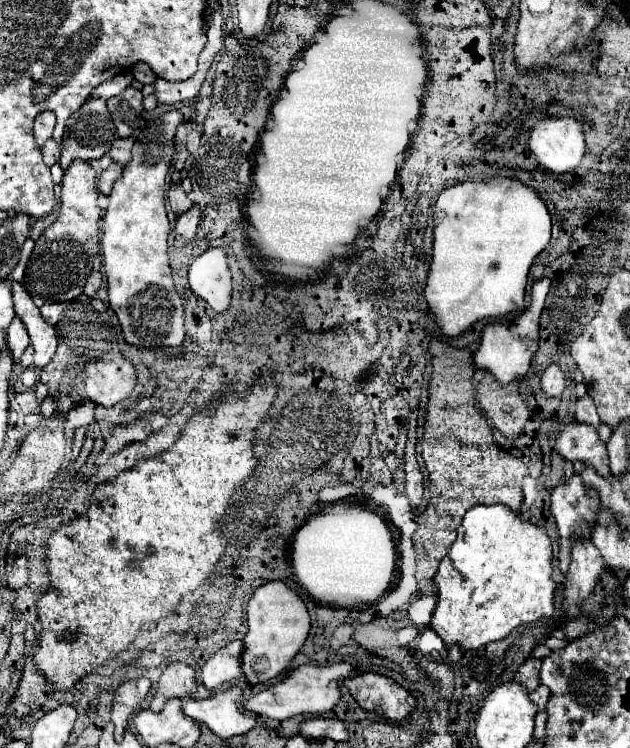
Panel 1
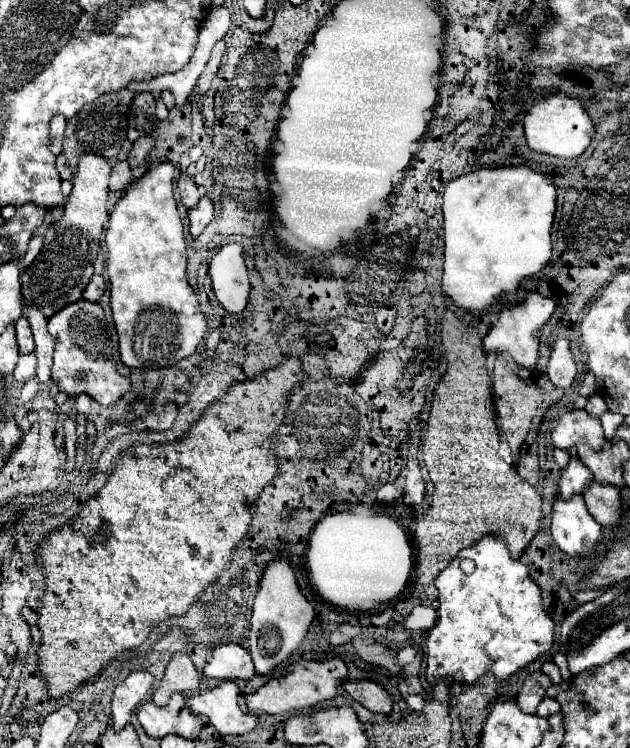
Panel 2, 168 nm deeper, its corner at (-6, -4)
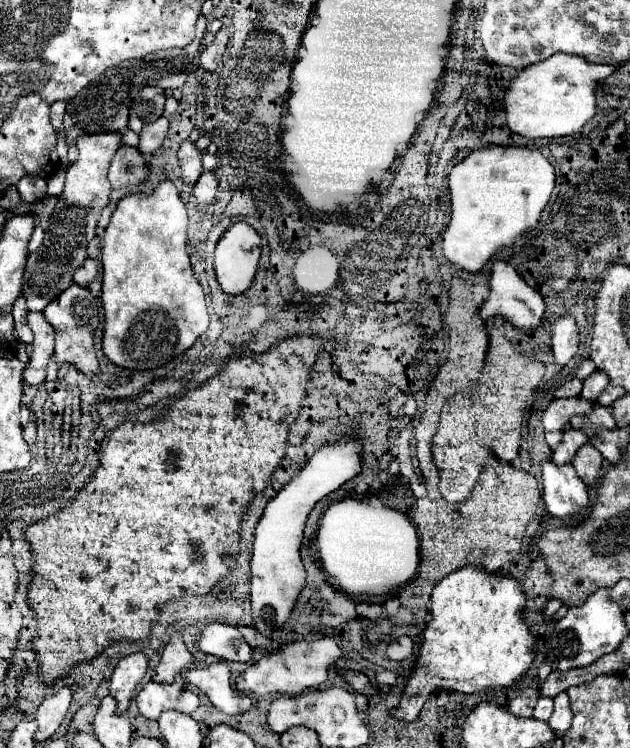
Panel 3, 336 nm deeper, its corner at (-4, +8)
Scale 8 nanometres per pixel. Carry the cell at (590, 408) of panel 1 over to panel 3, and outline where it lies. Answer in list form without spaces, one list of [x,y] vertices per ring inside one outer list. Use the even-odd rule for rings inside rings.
[[[600,370],[592,372],[592,374],[584,380],[582,398],[586,398],[586,400],[596,400],[596,398],[602,394],[602,390],[606,388],[608,382],[610,382],[610,380],[608,380],[608,374],[604,374],[604,372],[600,372]]]

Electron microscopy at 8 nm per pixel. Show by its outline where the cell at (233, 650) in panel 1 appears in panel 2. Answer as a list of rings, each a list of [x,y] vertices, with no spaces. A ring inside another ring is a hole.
[[[236,642],[218,646],[204,674],[216,680],[250,680],[256,676],[250,652]]]

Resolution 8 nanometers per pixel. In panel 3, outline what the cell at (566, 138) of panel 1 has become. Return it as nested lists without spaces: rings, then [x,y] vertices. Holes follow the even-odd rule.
[[[552,54],[548,60],[540,60],[520,70],[506,94],[504,110],[508,128],[524,138],[556,138],[578,132],[596,112],[594,88],[614,72],[604,64],[590,64],[584,56]]]

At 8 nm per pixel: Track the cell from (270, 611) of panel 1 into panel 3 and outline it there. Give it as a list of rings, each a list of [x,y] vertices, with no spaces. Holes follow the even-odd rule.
[[[340,436],[332,442],[322,444],[312,458],[308,458],[306,466],[290,478],[290,482],[268,500],[260,522],[254,532],[254,552],[252,552],[252,616],[254,616],[254,630],[270,636],[272,630],[282,626],[292,608],[296,604],[298,594],[304,588],[306,570],[300,558],[300,546],[304,538],[304,526],[308,514],[316,506],[318,500],[328,496],[330,492],[338,490],[342,484],[352,480],[362,470],[362,442],[354,436]]]

